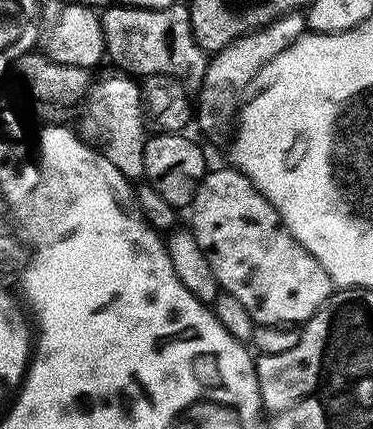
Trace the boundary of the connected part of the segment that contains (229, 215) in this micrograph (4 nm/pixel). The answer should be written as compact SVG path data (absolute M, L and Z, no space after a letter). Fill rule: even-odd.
M233 166L207 171L200 182L194 200L188 206L190 221L188 227L193 232L196 242L200 242L200 250L204 250L204 258L208 258L208 266L212 266L212 274L216 274L218 287L223 292L232 294L244 305L244 310L252 314L255 325L284 324L298 326L310 319L320 310L320 306L332 295L330 276L320 266L320 262L282 224L280 214L252 186L248 177Z

